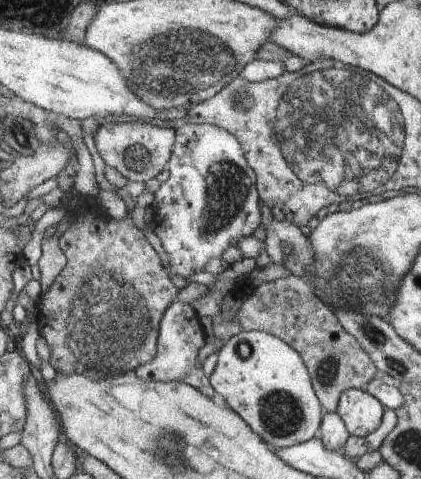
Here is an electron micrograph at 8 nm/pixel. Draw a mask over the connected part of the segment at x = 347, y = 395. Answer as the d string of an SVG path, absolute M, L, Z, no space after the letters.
M359 388L345 390L338 407L351 435L363 438L379 429L385 410L379 399Z

